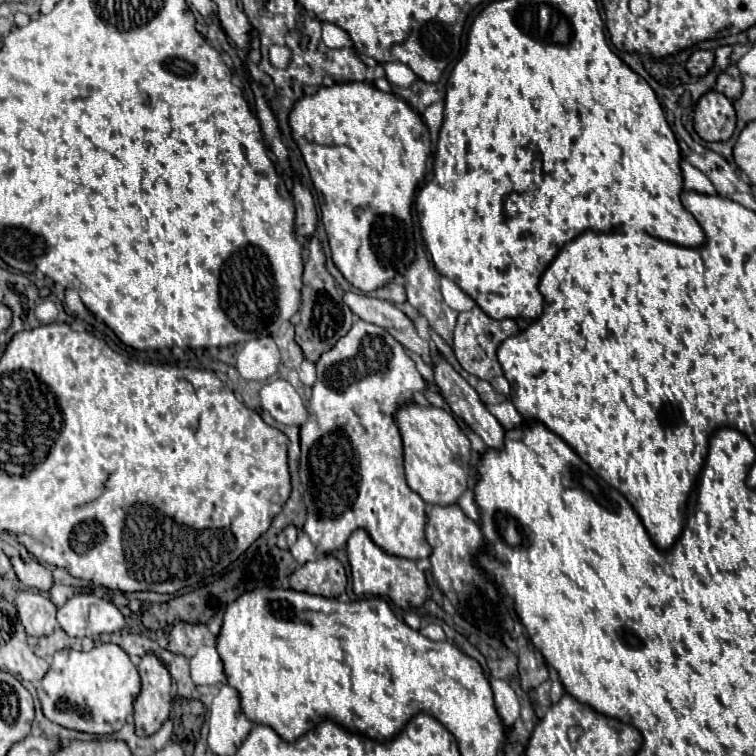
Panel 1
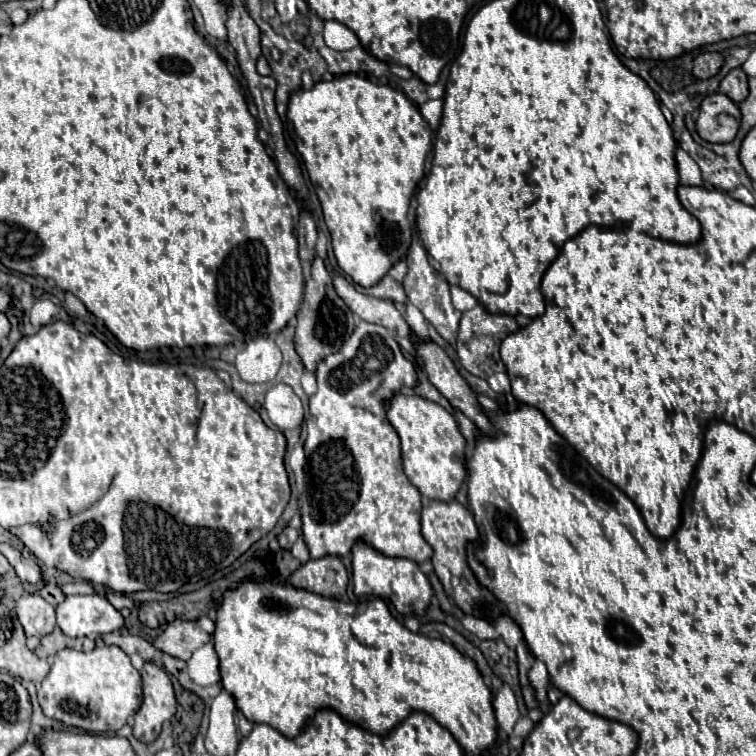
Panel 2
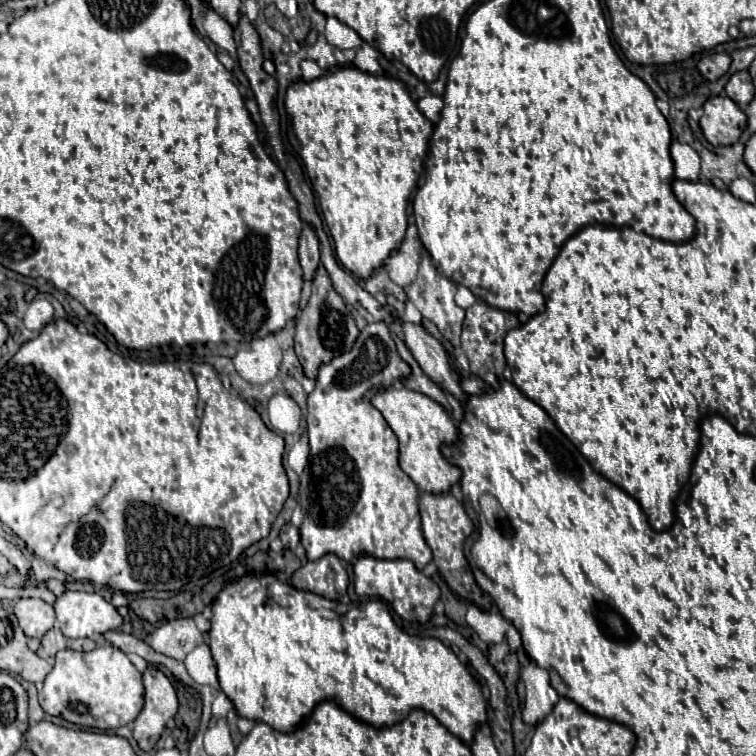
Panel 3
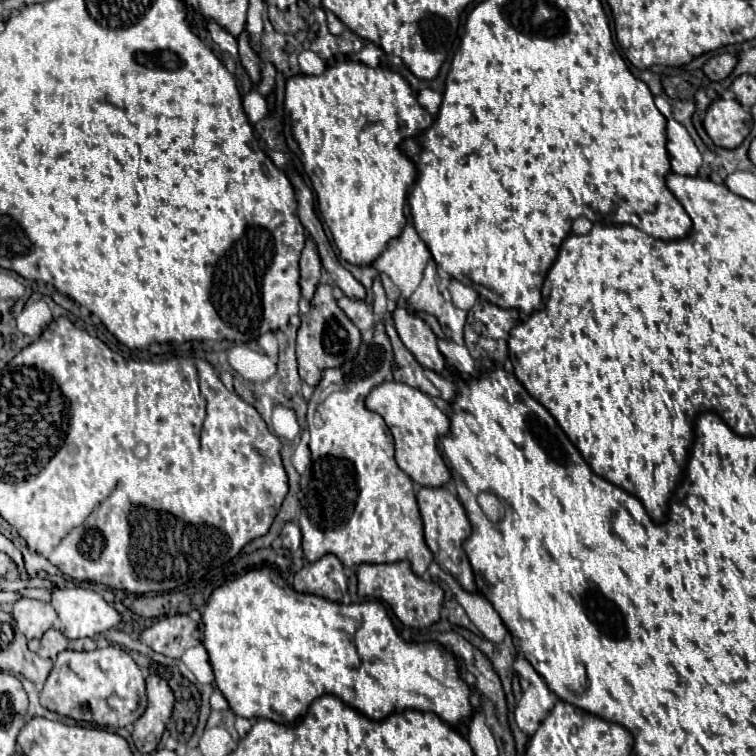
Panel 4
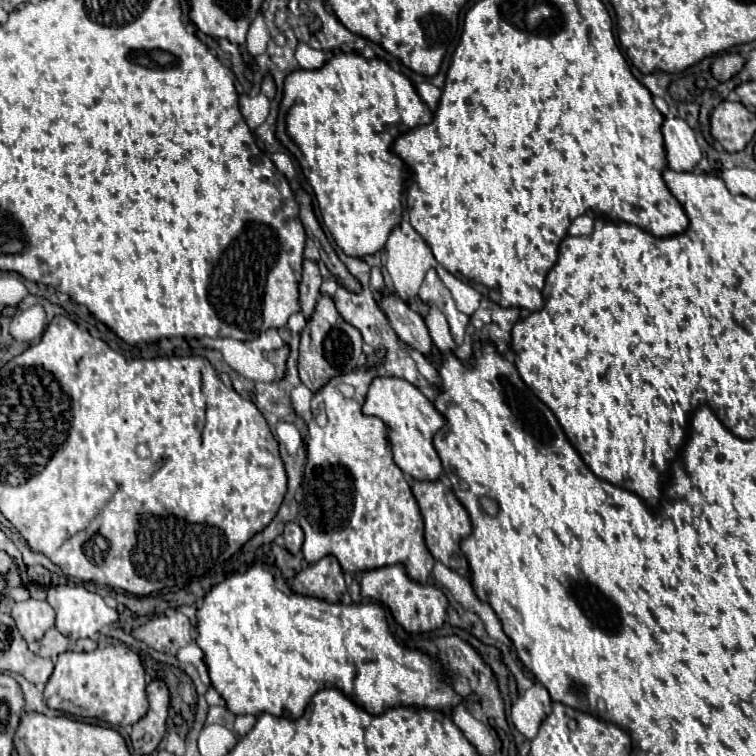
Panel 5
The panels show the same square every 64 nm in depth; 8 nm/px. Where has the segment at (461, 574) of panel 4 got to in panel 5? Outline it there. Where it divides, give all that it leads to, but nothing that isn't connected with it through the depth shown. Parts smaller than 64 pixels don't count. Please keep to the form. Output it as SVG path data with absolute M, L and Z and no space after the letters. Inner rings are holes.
M416 480L416 482L412 482L412 492L420 506L424 524L426 524L424 538L426 538L426 546L432 552L432 556L436 560L440 560L444 566L448 566L450 570L458 572L460 576L470 578L468 560L466 560L464 552L460 550L460 540L472 532L472 524L470 524L466 508L458 502L454 492L442 480L436 480L436 482L418 482Z

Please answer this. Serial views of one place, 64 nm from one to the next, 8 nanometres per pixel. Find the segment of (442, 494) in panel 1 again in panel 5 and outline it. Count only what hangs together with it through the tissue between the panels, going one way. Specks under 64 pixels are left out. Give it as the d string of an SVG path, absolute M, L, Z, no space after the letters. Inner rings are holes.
M394 376L376 378L370 384L362 410L364 410L364 414L380 416L384 420L384 424L388 424L388 428L392 430L392 434L388 434L388 438L392 444L394 462L398 464L398 468L404 474L408 474L416 480L426 480L426 482L434 482L442 476L444 468L434 450L432 438L446 424L446 418L436 410L436 406L416 386L412 386L406 380L396 380Z

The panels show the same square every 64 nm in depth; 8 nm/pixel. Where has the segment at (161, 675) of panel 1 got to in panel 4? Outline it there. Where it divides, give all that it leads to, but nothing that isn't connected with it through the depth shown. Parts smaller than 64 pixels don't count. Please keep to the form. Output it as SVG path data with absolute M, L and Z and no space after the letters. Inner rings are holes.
M148 674L146 694L148 706L146 712L134 722L132 740L140 752L154 752L162 738L162 732L166 730L166 722L172 716L176 698L168 682L158 674Z

